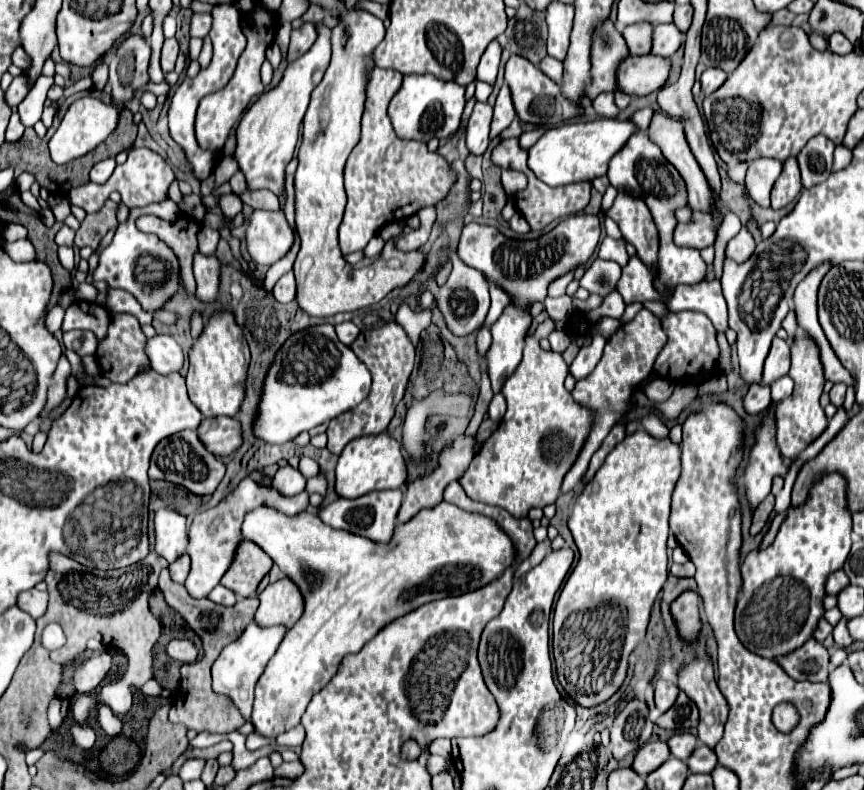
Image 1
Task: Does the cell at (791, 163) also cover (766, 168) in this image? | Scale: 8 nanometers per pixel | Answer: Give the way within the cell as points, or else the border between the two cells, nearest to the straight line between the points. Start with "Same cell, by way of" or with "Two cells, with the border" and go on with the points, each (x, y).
Two cells, with the border (770, 206), (771, 190), (773, 188), (773, 185), (775, 184), (775, 181), (777, 181), (779, 175), (781, 174), (783, 168), (782, 162)

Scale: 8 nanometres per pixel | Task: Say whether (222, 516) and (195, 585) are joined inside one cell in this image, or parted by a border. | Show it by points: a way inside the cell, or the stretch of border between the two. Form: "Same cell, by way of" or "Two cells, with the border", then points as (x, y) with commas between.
Same cell, by way of (208, 552)

